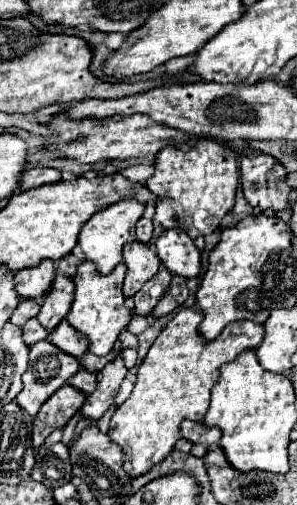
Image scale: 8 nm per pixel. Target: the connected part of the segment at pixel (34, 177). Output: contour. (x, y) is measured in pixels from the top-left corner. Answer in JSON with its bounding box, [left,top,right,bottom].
[19,168,63,190]

